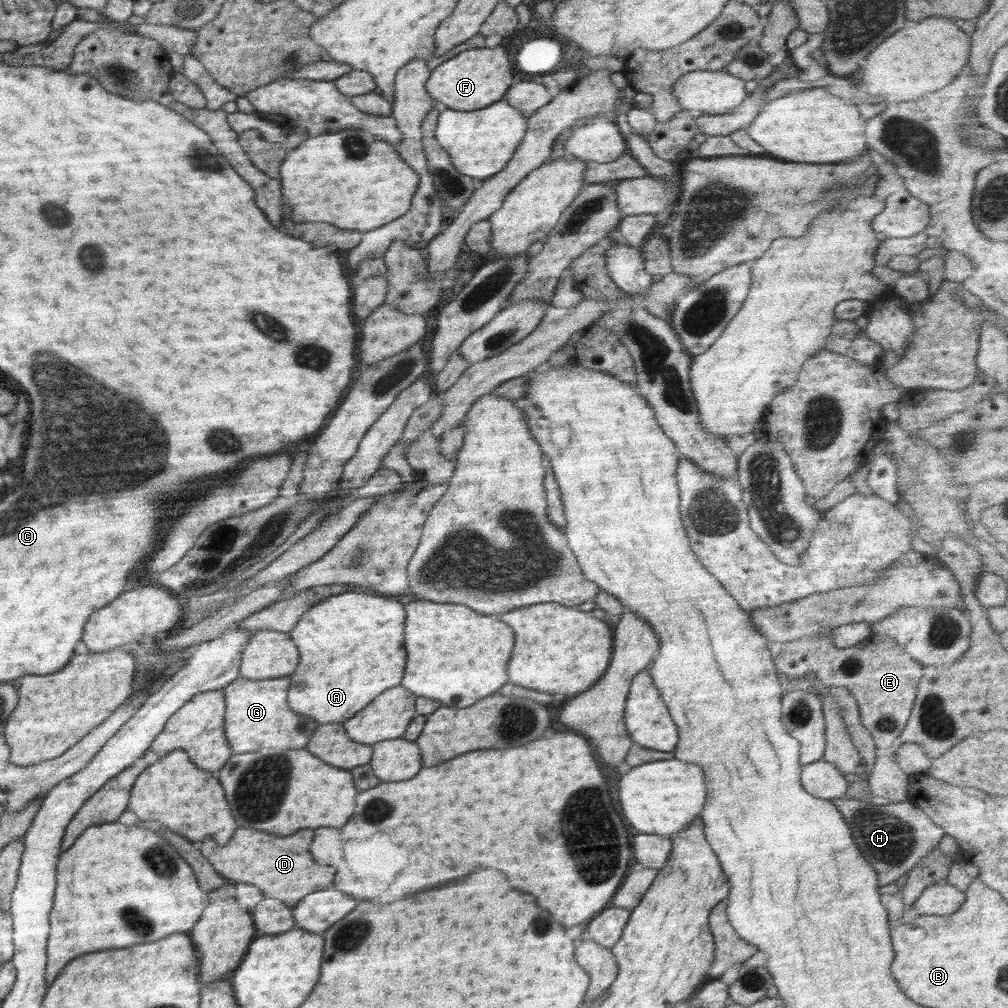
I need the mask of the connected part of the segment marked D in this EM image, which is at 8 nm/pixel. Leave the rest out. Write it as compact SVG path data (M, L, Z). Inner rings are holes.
M240 828L234 832L234 836L226 846L218 846L207 859L214 869L218 870L218 874L227 880L256 885L266 894L265 897L278 898L288 905L288 908L293 909L308 892L314 892L316 888L328 888L336 874L336 868L332 866L314 864L308 852L312 836L314 836L312 828L300 830L284 838L272 836L268 832L254 832L250 828Z

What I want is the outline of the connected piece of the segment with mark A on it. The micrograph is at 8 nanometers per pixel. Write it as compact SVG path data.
M361 589L330 596L304 612L302 619L288 633L299 651L298 666L290 674L288 705L292 711L310 716L318 726L352 718L376 696L398 686L404 676L404 664L408 658L404 644L405 598L370 592Z

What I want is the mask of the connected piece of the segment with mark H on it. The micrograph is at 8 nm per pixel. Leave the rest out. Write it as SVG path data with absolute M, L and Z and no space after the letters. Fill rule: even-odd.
M845 796L831 801L848 824L858 850L876 871L880 887L908 874L945 834L941 826L908 800L874 805L867 798L856 800Z

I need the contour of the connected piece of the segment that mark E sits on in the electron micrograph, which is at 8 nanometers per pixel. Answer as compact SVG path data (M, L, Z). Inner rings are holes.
M869 635L858 645L839 650L823 637L776 642L767 641L767 650L782 677L814 672L826 686L848 688L858 700L860 722L872 735L873 747L888 748L896 743L912 710L916 688L924 666L913 660L893 639Z

